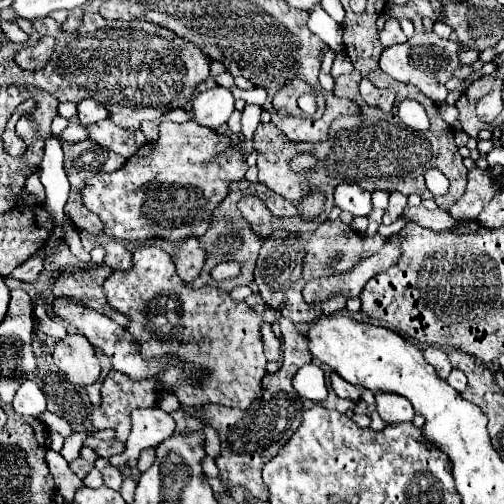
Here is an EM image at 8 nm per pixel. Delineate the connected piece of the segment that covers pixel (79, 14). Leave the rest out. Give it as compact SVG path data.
M75 8L69 12L69 18L61 24L63 30L69 30L69 32L75 32L83 22L83 8Z

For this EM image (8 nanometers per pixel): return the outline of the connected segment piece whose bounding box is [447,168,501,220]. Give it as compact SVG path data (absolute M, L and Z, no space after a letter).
M481 168L469 170L469 182L465 194L447 210L455 220L477 220L485 204L499 192L499 182L489 182L489 172Z

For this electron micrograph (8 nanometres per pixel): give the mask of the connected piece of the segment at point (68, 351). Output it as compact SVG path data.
M69 332L65 340L59 340L53 356L55 364L63 370L63 376L75 386L89 386L99 378L101 366L95 348L79 332Z

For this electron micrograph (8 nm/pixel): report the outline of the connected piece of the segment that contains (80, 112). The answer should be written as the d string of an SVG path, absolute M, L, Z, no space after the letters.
M87 98L87 100L77 104L77 116L79 116L79 122L83 126L89 126L89 124L95 124L99 120L105 120L107 118L107 110L105 110L103 104Z

